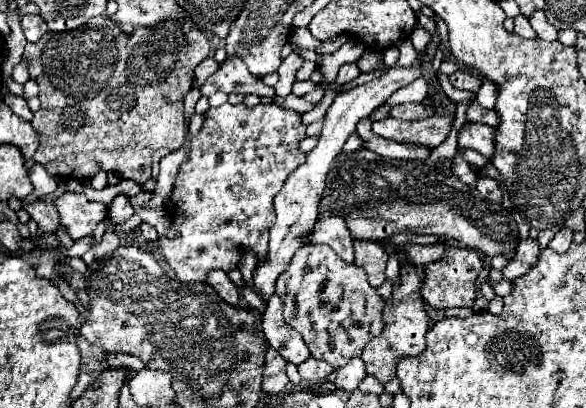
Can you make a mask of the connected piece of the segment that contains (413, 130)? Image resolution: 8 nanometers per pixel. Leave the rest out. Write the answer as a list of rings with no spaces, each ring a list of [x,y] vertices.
[[[445,101],[445,107],[439,111],[439,115],[433,115],[431,119],[399,121],[389,117],[383,121],[375,121],[373,133],[397,143],[419,143],[427,147],[437,147],[449,135],[453,123],[453,111],[455,109],[451,101]]]

